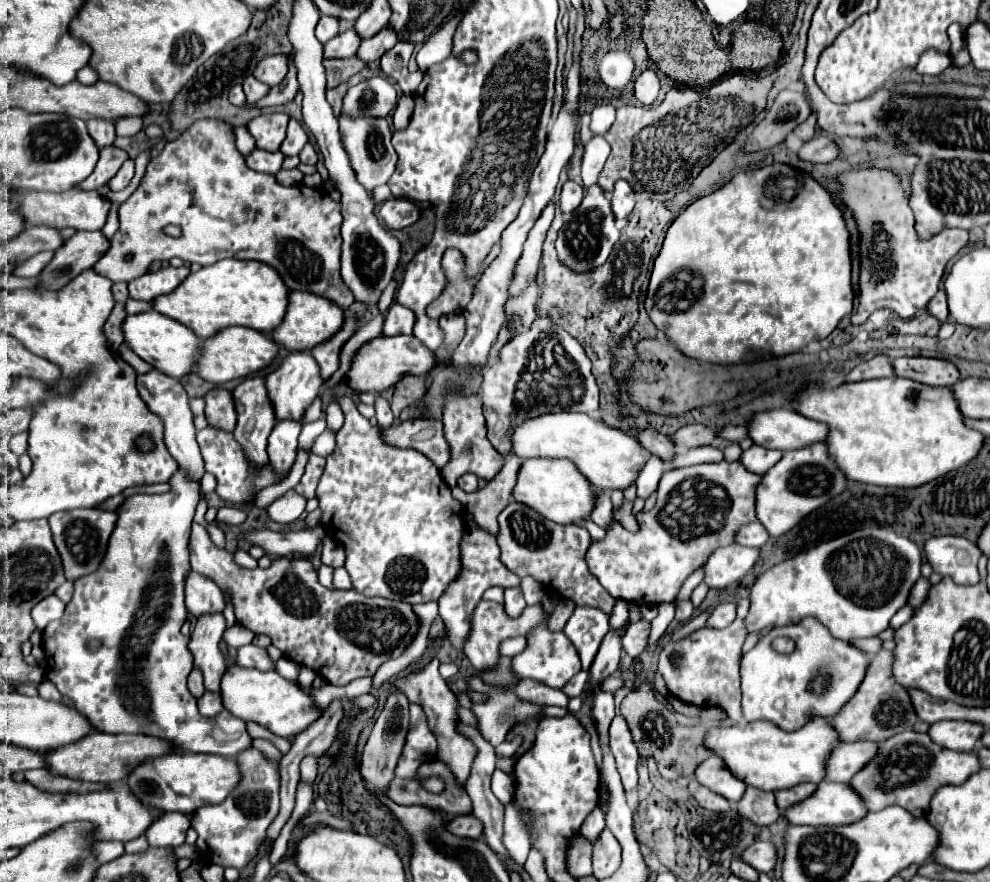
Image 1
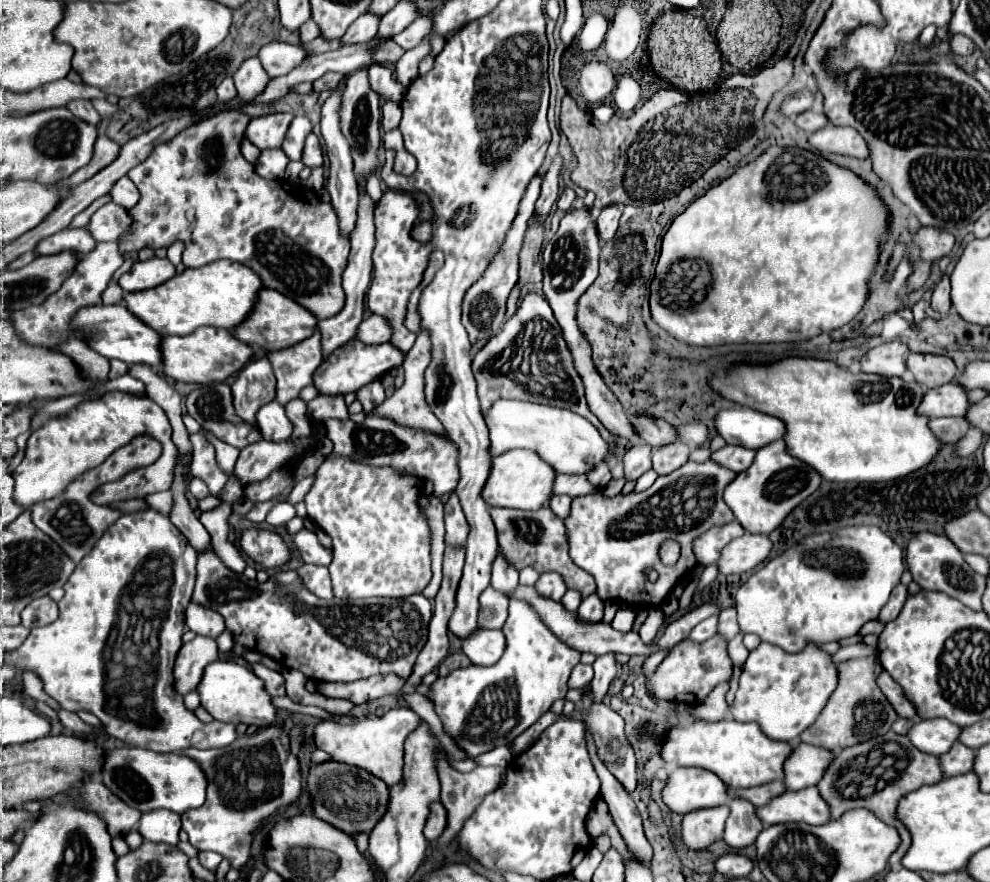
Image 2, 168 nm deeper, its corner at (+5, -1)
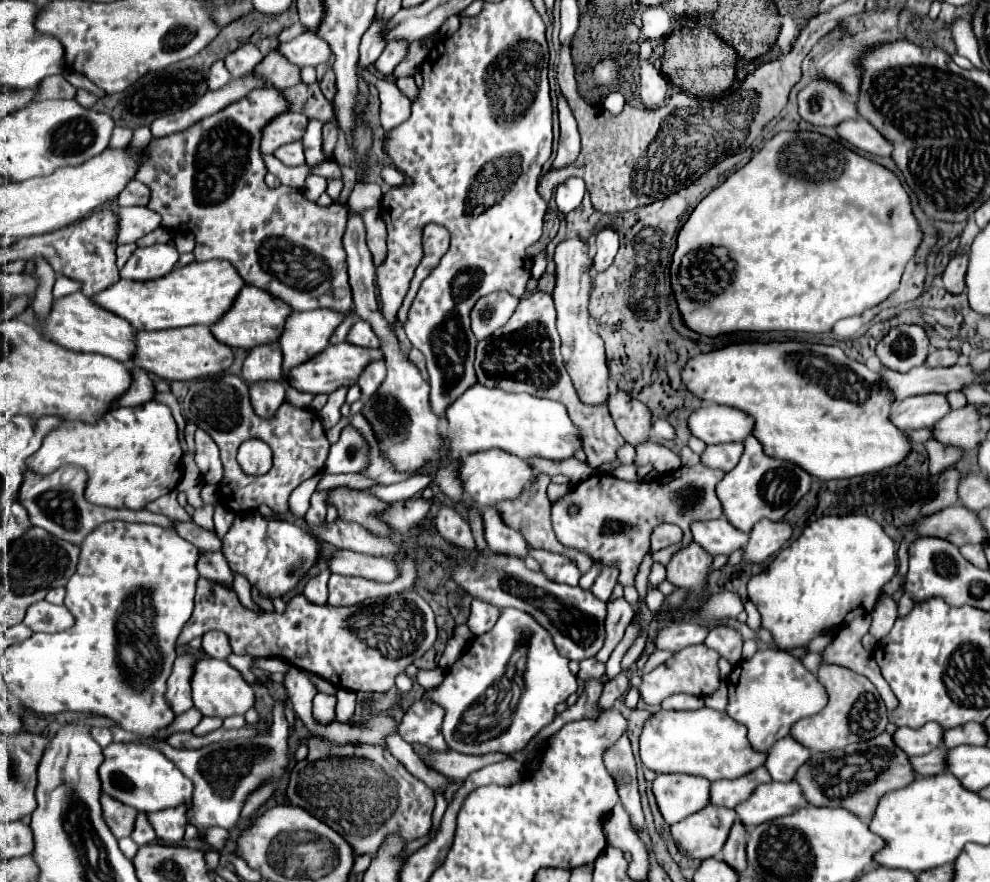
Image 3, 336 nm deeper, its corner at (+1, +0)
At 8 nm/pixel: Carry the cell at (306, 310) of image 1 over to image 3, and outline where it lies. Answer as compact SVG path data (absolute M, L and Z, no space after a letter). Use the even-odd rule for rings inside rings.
M244 286L238 298L234 300L232 308L222 316L220 322L216 322L212 328L216 338L222 338L224 344L232 348L244 348L250 350L254 346L262 346L266 342L278 342L282 336L286 318L292 314L290 306L286 302L278 302L278 298L266 294L266 290L256 288L256 286Z

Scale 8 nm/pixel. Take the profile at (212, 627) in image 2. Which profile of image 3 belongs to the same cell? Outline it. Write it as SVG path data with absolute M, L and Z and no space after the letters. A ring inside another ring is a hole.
M206 632L204 640L202 640L202 648L206 650L206 654L210 654L212 658L222 658L226 660L226 656L232 652L230 650L230 640L226 638L226 634L222 632Z

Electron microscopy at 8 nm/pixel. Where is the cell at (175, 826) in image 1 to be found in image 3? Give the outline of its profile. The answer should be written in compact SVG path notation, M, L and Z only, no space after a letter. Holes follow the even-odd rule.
M170 808L170 810L160 810L154 814L148 814L148 820L160 840L166 844L176 844L184 838L184 828L186 828L186 808Z

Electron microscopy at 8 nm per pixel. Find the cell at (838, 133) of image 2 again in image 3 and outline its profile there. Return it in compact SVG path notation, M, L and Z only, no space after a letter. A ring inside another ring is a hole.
M856 118L856 120L846 120L842 124L836 126L836 132L842 140L850 142L852 146L856 146L858 150L870 152L874 156L890 156L892 146L888 140L884 140L880 136L880 132L870 126L870 122Z

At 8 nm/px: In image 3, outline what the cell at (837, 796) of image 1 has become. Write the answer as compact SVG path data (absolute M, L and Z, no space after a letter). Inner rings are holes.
M772 782L758 786L746 802L736 806L736 814L746 828L752 828L778 816L794 814L794 810L802 810L806 806L808 802L802 798L798 782Z

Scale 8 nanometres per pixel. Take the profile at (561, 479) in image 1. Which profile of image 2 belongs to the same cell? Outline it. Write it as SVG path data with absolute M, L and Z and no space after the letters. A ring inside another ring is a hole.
M512 449L502 455L492 457L490 465L490 477L484 483L482 499L492 507L510 507L510 509L534 509L548 505L548 499L552 495L552 483L554 483L554 471L546 461L538 459L534 451L526 449Z

